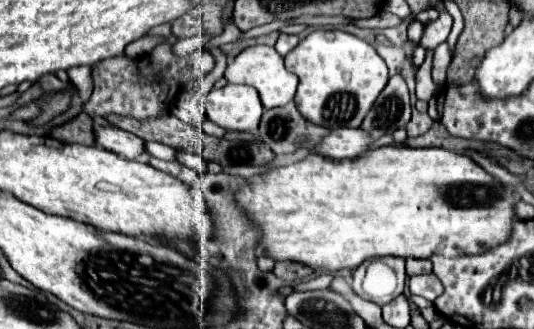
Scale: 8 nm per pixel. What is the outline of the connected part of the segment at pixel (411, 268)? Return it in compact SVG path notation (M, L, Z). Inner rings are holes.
M408 258L406 260L406 274L414 276L414 274L428 274L432 272L432 262L424 260L424 258Z

